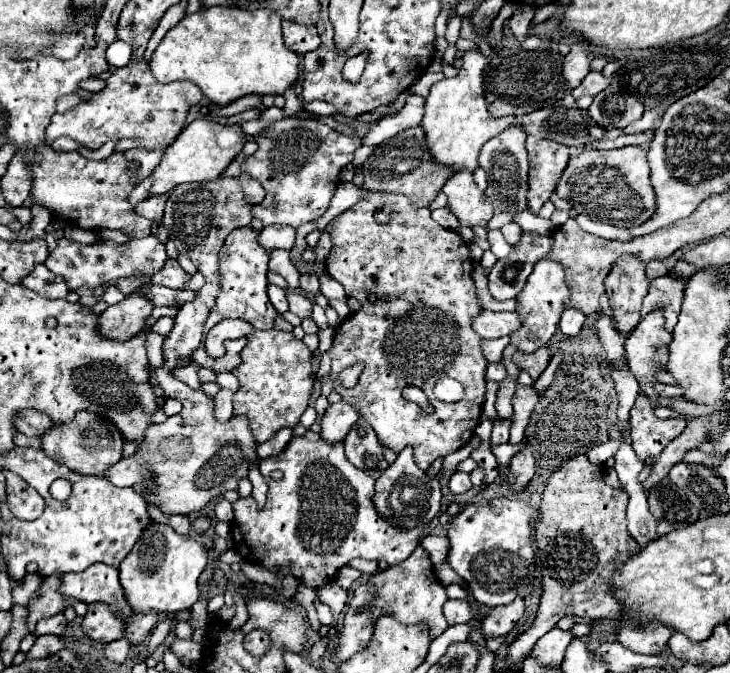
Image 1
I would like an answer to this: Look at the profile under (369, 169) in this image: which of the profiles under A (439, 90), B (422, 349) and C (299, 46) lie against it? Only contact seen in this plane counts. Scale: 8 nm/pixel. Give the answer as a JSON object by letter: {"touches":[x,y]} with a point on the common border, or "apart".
{"A":{"touches":[429,151]},"B":{"touches":[401,194]},"C":"apart"}

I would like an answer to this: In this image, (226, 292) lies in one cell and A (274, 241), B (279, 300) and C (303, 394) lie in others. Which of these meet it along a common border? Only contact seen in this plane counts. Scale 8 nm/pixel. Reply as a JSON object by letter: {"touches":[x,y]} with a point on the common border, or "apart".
{"A":{"touches":[260,244]},"B":{"touches":[270,301]},"C":{"touches":[240,319]}}

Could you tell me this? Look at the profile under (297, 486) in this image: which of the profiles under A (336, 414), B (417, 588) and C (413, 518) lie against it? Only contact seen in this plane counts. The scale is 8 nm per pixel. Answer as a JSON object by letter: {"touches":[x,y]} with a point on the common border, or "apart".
{"A":{"touches":[330,444]},"B":{"touches":[406,558]},"C":{"touches":[386,519]}}

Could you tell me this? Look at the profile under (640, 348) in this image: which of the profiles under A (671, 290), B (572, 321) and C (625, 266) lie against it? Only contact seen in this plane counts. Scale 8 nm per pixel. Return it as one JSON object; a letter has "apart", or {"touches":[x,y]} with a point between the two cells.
{"A":{"touches":[663,316]},"B":"apart","C":{"touches":[634,329]}}

